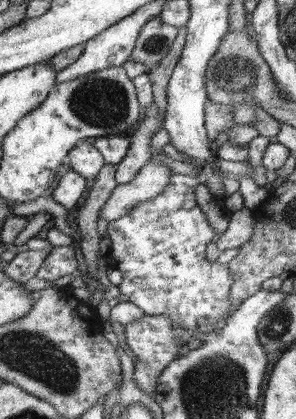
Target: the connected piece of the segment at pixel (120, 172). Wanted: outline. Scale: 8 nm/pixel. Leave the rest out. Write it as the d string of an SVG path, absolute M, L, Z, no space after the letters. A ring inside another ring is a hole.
M153 102L144 115L143 123L139 124L130 137L127 155L116 165L115 179L118 185L129 183L140 172L140 169L152 160L152 137L161 128L160 109Z

